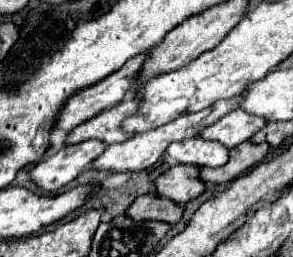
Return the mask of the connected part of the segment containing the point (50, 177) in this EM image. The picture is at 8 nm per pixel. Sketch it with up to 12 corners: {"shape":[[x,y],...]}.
{"shape":[[84,140],[46,156],[30,170],[44,192],[56,192],[88,168],[100,140]]}

